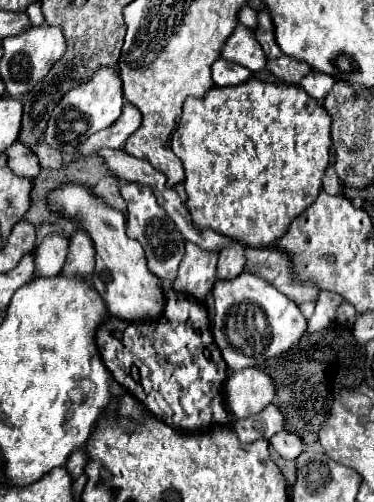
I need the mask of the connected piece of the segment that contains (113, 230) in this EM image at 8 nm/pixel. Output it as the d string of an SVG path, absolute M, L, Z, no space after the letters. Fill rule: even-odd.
M67 183L53 189L47 195L47 207L59 217L73 221L91 237L95 247L95 271L91 283L111 315L125 321L151 321L163 313L163 285L147 269L147 259L139 241L127 235L125 217L121 211L107 207L93 189L77 183Z

